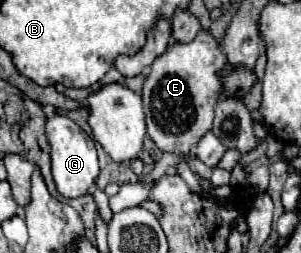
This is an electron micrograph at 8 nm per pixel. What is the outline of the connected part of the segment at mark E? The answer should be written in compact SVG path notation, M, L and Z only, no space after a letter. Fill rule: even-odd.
M205 28L199 30L193 42L173 42L161 56L155 58L155 62L151 64L151 74L143 82L143 110L145 110L147 134L163 152L187 156L189 150L197 146L197 142L211 130L215 104L219 102L219 94L223 86L219 74L221 70L225 70L225 64L227 58L221 52L219 42Z

